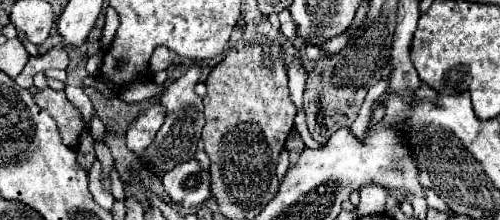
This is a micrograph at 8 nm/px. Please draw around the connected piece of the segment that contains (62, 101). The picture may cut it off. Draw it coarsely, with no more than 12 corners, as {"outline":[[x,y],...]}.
{"outline":[[44,89],[34,99],[58,123],[66,147],[78,145],[84,123],[64,91]]}

